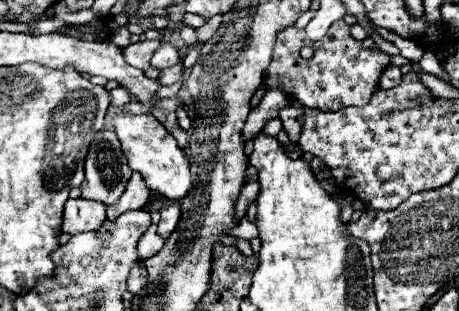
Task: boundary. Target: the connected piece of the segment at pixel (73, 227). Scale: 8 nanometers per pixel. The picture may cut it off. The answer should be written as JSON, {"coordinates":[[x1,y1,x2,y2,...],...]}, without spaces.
{"coordinates":[[68,199,64,207,62,233,76,235,84,231,96,231,106,221,106,205,100,201]]}

